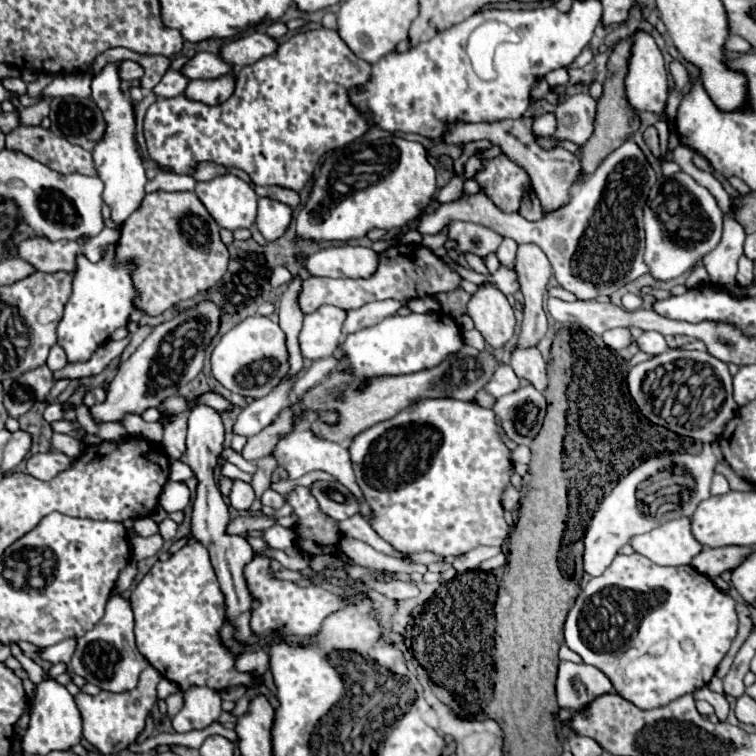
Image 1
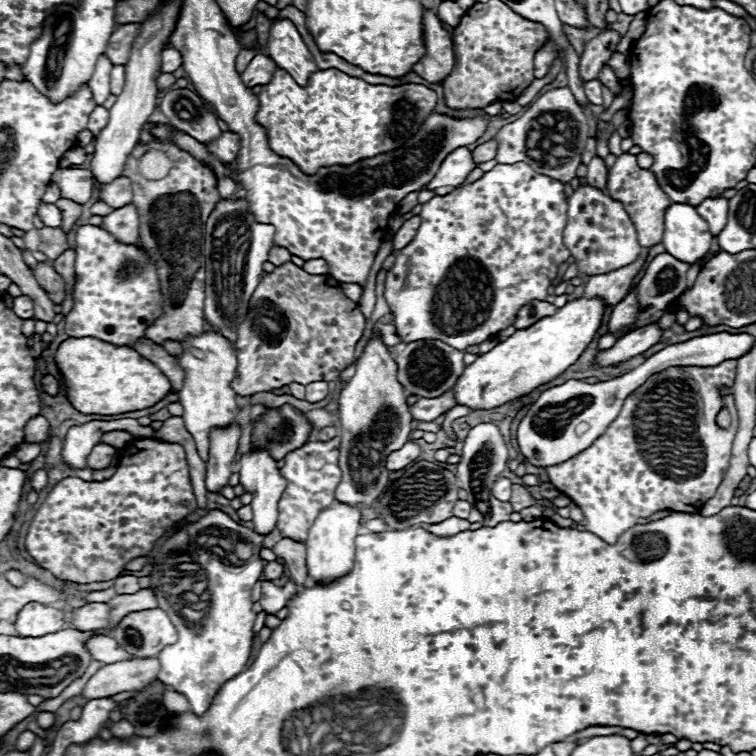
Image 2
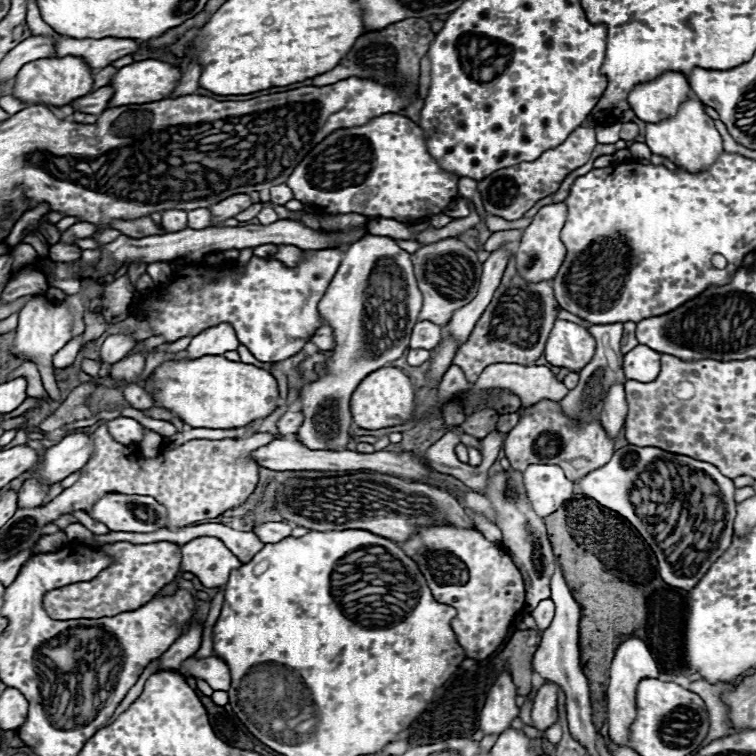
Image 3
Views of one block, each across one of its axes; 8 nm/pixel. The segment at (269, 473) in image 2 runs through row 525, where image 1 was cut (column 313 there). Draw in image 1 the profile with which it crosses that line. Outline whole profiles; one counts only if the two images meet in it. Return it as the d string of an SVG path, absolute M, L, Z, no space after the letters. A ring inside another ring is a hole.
M332 246L308 256L304 268L312 276L366 278L374 274L378 254L364 246Z

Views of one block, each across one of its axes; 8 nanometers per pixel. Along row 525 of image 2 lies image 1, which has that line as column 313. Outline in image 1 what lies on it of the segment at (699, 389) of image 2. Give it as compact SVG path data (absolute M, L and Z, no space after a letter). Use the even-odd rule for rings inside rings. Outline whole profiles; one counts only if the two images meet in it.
M254 552L254 558L244 568L244 576L252 600L260 604L250 619L252 632L257 635L276 632L282 636L314 636L320 632L326 616L346 606L346 602L330 590L320 586L298 586L294 582L276 578L276 572L270 568L270 558L266 554Z

